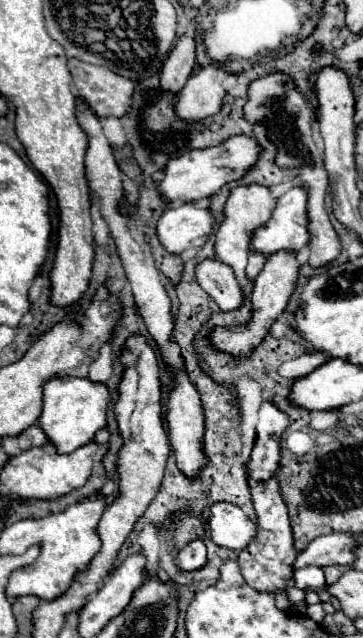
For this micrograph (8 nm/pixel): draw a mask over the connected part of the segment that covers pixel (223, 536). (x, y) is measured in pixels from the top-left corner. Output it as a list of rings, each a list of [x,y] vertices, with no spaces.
[[[216,502],[208,512],[208,532],[214,544],[228,550],[244,550],[256,536],[256,522],[252,522],[238,506],[230,502]]]

